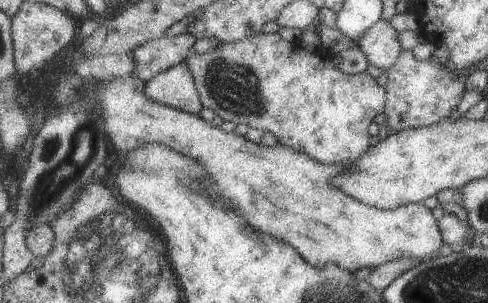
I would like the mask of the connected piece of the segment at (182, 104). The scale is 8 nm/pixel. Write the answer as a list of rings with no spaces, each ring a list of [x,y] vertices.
[[[186,61],[154,76],[146,84],[146,93],[154,101],[196,115],[204,107],[196,80]]]

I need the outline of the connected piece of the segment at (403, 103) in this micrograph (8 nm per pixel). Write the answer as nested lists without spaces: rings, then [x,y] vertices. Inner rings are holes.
[[[403,49],[397,62],[389,69],[389,80],[384,86],[388,92],[385,112],[388,126],[399,132],[428,127],[449,119],[451,112],[463,100],[463,94],[468,87],[468,74],[469,72],[451,71],[433,57],[419,61],[412,49]]]

